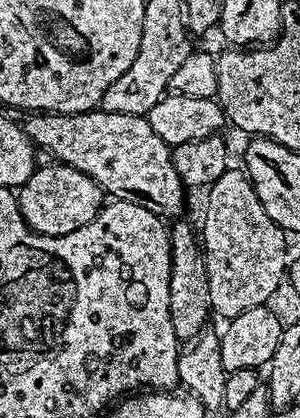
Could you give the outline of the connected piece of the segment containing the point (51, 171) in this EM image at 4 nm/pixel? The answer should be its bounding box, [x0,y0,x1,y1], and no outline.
[17,165,104,235]

